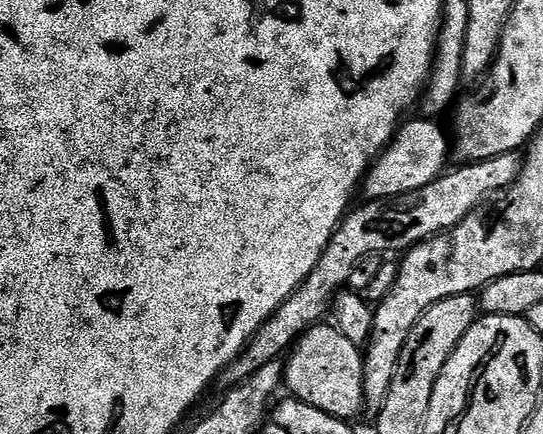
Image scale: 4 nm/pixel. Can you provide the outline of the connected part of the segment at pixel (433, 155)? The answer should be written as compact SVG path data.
M427 116L419 117L409 117L401 121L400 129L392 137L392 141L385 150L380 151L372 167L364 173L362 194L365 194L363 197L367 201L402 196L406 192L418 192L418 188L426 188L426 184L438 180L440 175L445 173L449 165L448 154L450 158L449 137L447 140L444 136L439 121Z

